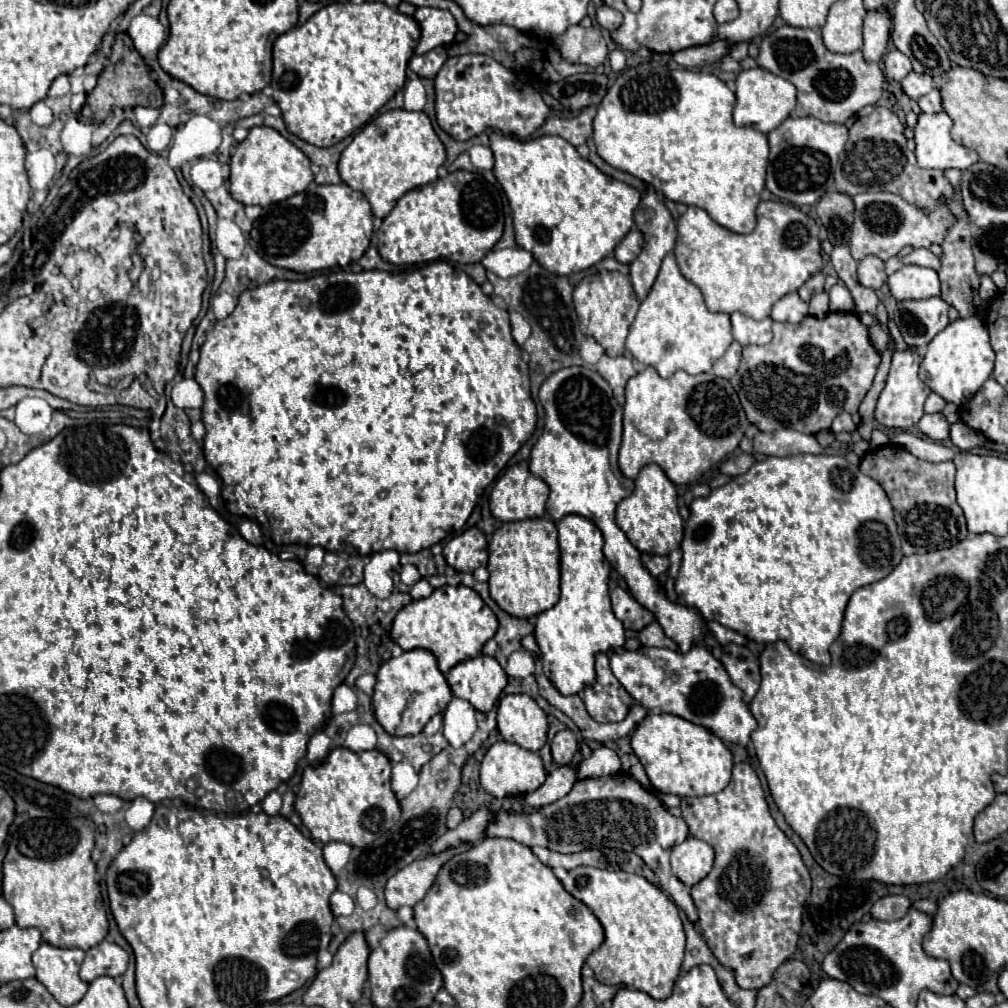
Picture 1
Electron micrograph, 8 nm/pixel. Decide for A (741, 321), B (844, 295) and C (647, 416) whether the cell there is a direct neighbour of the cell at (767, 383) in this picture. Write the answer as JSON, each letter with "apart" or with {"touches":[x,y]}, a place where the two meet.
{"A":{"touches":[765,343]},"B":{"touches":[843,311]},"C":{"touches":[739,401]}}

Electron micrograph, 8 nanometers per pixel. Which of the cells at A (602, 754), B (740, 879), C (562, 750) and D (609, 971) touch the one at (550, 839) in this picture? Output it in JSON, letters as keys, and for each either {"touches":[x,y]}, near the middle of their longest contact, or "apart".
{"A":{"touches":[599,775]},"B":{"touches":[694,905]},"C":"apart","D":{"touches":[669,896]}}

